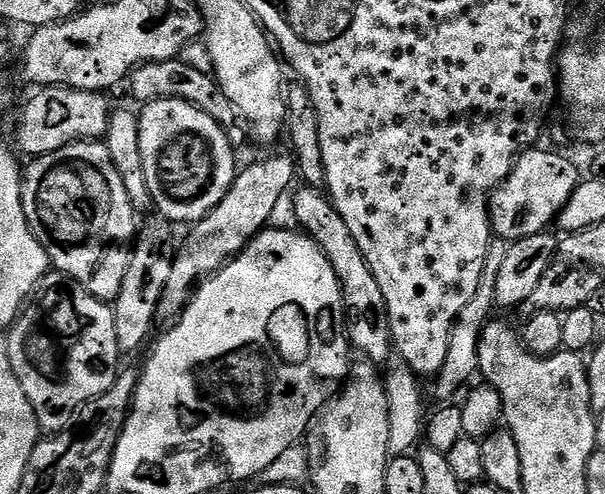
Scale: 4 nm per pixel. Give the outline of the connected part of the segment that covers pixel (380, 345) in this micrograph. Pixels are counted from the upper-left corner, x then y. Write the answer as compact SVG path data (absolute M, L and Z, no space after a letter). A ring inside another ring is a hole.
M315 187L300 188L293 191L295 194L292 198L292 210L301 225L298 226L323 250L324 256L339 279L346 311L346 334L349 343L355 351L357 349L362 352L369 363L381 366L380 364L392 356L388 311L385 299L382 297L382 290L378 289L378 282L366 266L361 248L331 201Z

